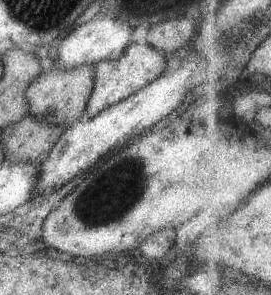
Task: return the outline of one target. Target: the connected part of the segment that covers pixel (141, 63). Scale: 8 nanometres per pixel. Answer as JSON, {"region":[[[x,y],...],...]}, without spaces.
{"region":[[[130,42],[121,57],[111,61],[99,61],[93,64],[93,85],[84,109],[83,116],[87,119],[95,117],[103,109],[129,97],[135,91],[139,91],[154,79],[157,79],[165,69],[165,57],[157,49],[149,47],[145,43]]]}

